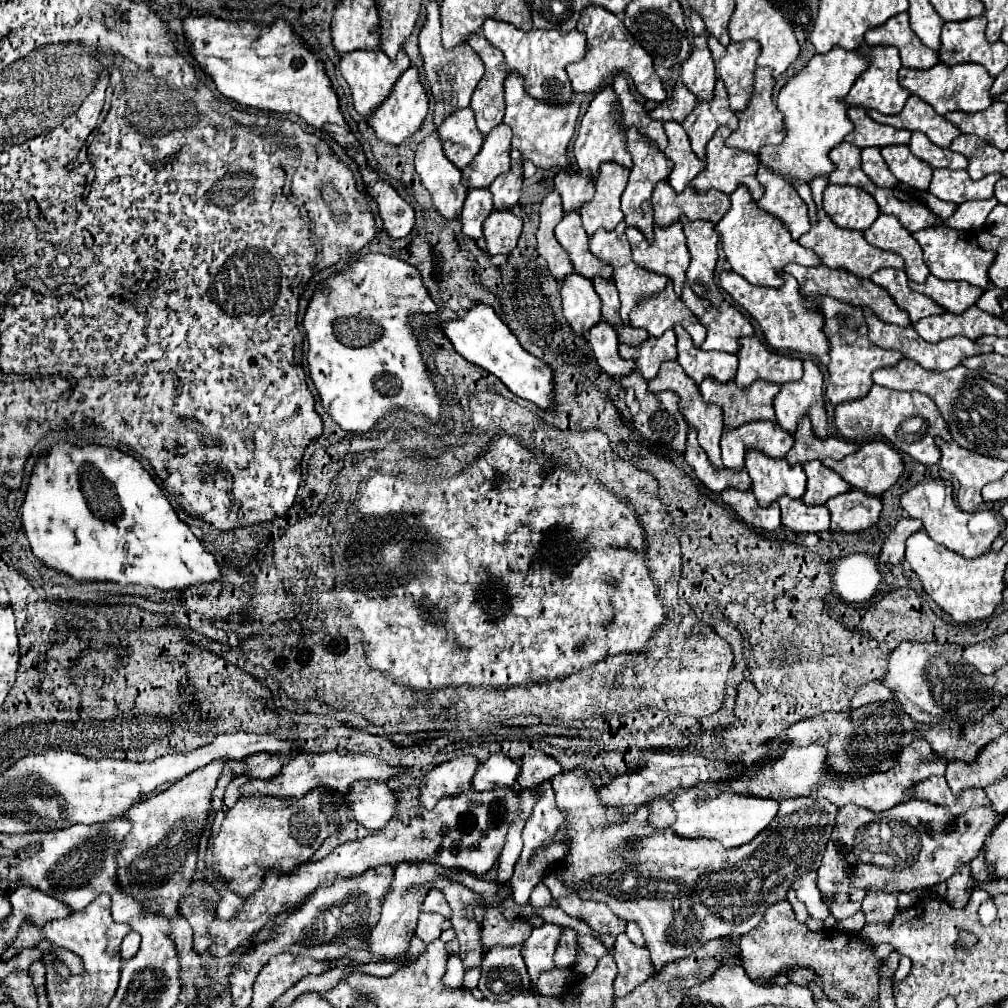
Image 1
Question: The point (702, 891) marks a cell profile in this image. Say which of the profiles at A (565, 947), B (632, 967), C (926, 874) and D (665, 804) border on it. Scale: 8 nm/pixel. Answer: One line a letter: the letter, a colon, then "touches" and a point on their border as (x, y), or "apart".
A: apart
B: touches (650, 956)
C: touches (823, 852)
D: touches (649, 824)

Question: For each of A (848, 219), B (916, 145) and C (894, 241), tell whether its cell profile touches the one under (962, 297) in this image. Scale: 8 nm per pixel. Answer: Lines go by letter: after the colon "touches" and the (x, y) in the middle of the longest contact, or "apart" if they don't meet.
A: apart
B: apart
C: touches (919, 282)

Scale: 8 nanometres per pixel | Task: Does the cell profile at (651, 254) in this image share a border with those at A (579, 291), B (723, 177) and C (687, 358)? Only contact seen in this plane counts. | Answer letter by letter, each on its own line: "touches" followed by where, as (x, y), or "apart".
A: apart
B: apart
C: apart

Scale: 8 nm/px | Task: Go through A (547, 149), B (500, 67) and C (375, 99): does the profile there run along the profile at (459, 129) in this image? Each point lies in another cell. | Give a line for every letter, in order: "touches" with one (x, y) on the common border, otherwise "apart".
A: apart
B: touches (475, 121)
C: apart

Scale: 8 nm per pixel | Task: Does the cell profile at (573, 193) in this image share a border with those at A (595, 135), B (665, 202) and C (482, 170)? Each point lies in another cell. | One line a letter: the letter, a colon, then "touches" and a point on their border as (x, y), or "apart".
A: touches (587, 176)
B: apart
C: apart

